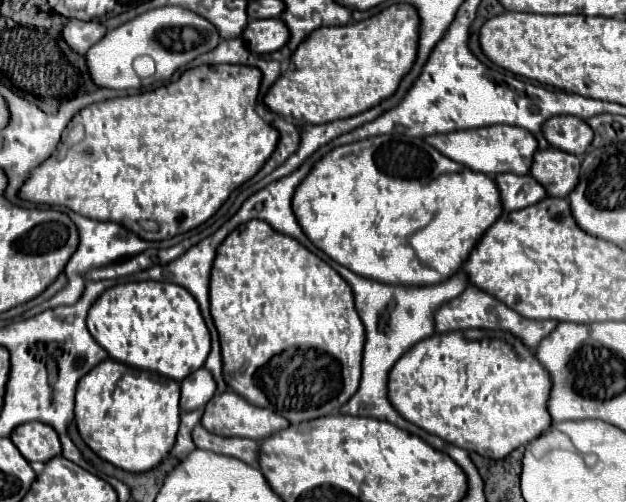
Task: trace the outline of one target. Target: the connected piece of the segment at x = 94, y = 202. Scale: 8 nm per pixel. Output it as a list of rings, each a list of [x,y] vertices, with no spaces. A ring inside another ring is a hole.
[[[199,65],[199,67],[191,67],[191,69],[183,71],[177,81],[173,81],[169,85],[161,85],[161,87],[157,87],[153,91],[145,91],[145,93],[131,95],[131,97],[115,97],[115,99],[107,99],[107,101],[101,101],[101,103],[87,105],[71,121],[71,125],[81,123],[85,127],[83,141],[77,143],[73,149],[69,149],[69,153],[65,155],[63,161],[57,163],[55,155],[51,155],[37,169],[33,169],[29,173],[29,177],[27,177],[27,181],[21,185],[19,197],[27,199],[27,201],[33,201],[33,203],[63,205],[63,207],[67,207],[67,209],[71,209],[71,211],[87,217],[87,219],[93,219],[93,221],[113,221],[113,223],[125,227],[127,231],[135,233],[137,237],[145,239],[145,241],[161,241],[161,239],[173,237],[177,233],[189,231],[189,229],[205,223],[225,203],[225,199],[231,195],[231,191],[235,187],[239,187],[241,183],[251,179],[265,165],[265,161],[271,157],[271,153],[277,147],[279,133],[255,113],[255,101],[257,101],[257,93],[259,93],[259,83],[261,83],[261,71],[257,67],[245,67],[245,65]]]

